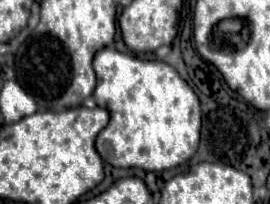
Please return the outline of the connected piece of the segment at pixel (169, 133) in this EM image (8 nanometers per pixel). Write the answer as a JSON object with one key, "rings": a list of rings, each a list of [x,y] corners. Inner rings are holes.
{"rings":[[[100,49],[94,57],[94,71],[98,85],[94,91],[96,105],[108,109],[110,123],[96,137],[96,151],[100,157],[114,167],[140,167],[144,171],[168,171],[186,163],[200,145],[202,109],[192,87],[162,61],[150,61],[136,55],[120,53],[116,49]]]}

